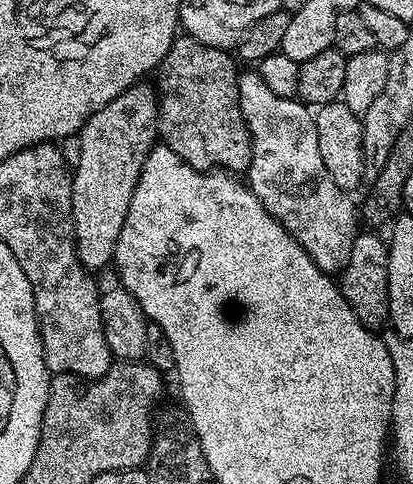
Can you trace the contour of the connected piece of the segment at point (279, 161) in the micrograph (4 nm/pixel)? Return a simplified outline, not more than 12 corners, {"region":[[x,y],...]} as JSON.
{"region":[[239,72],[248,188],[327,275],[358,234],[315,114]]}

